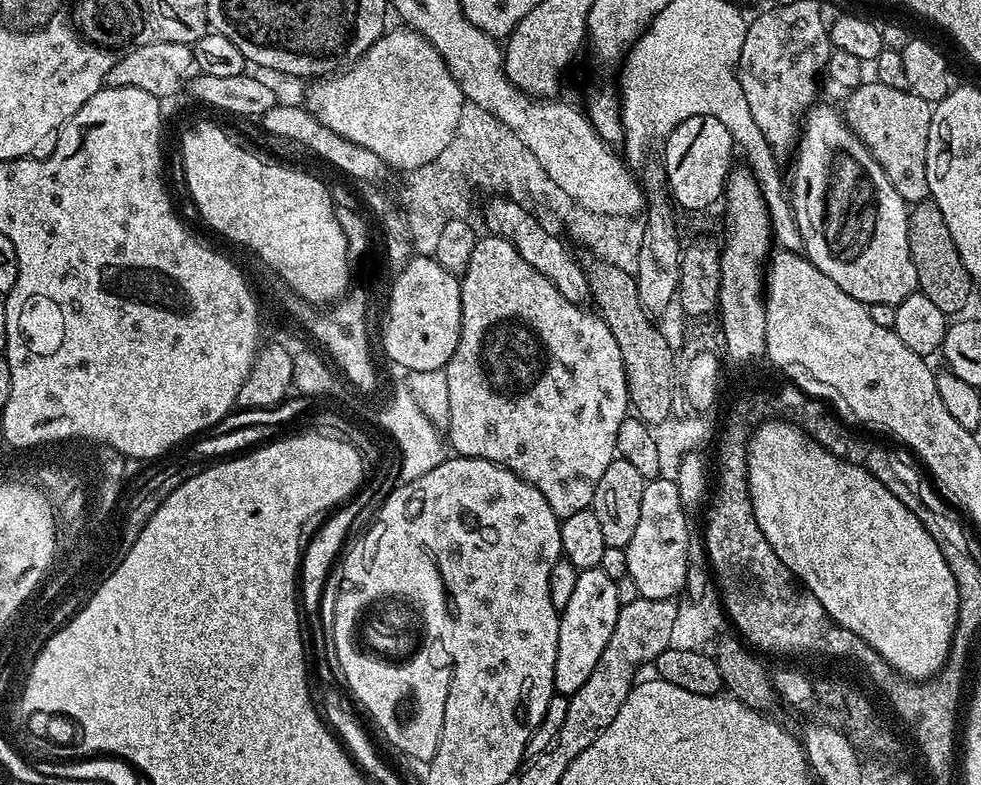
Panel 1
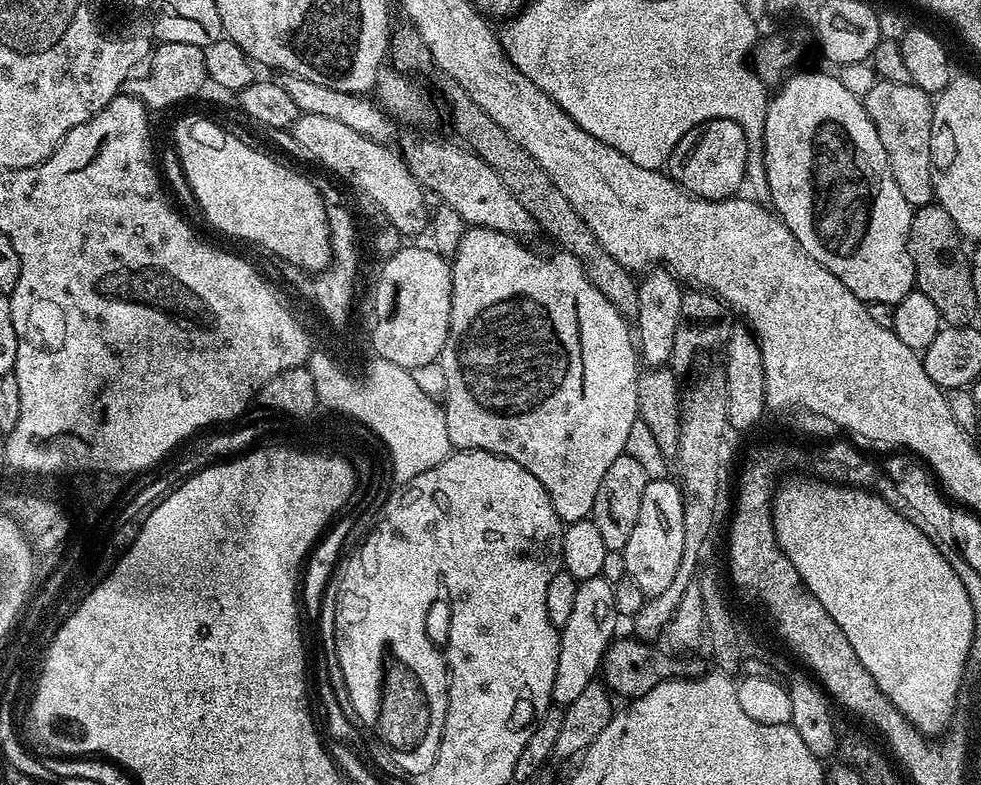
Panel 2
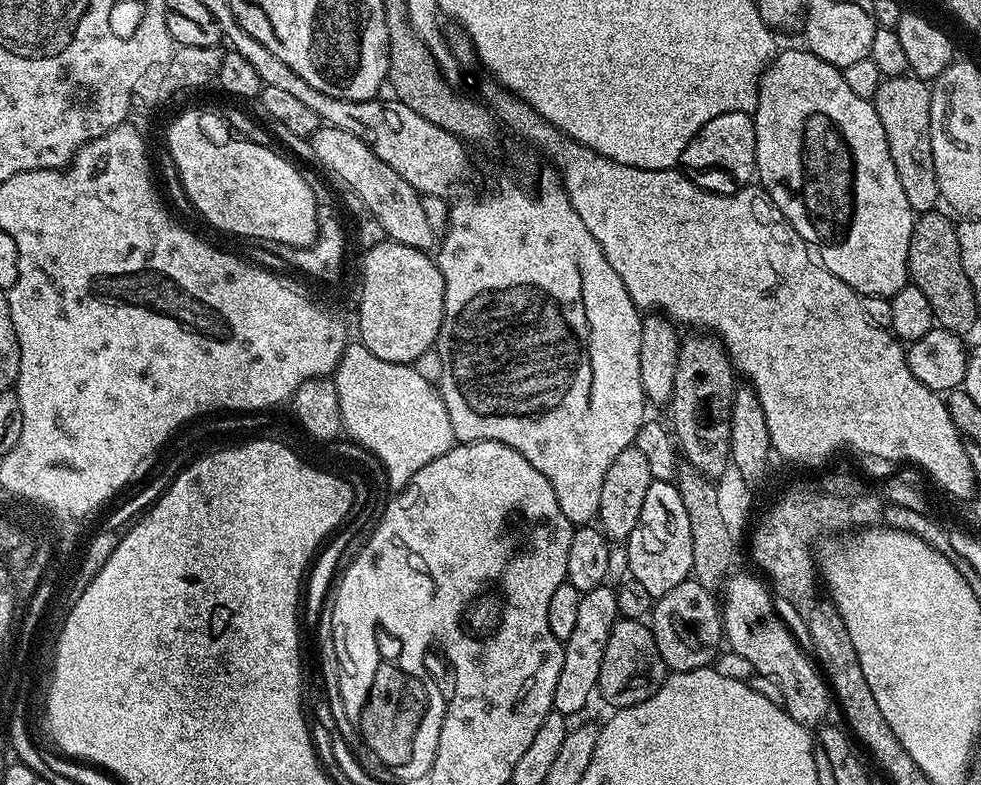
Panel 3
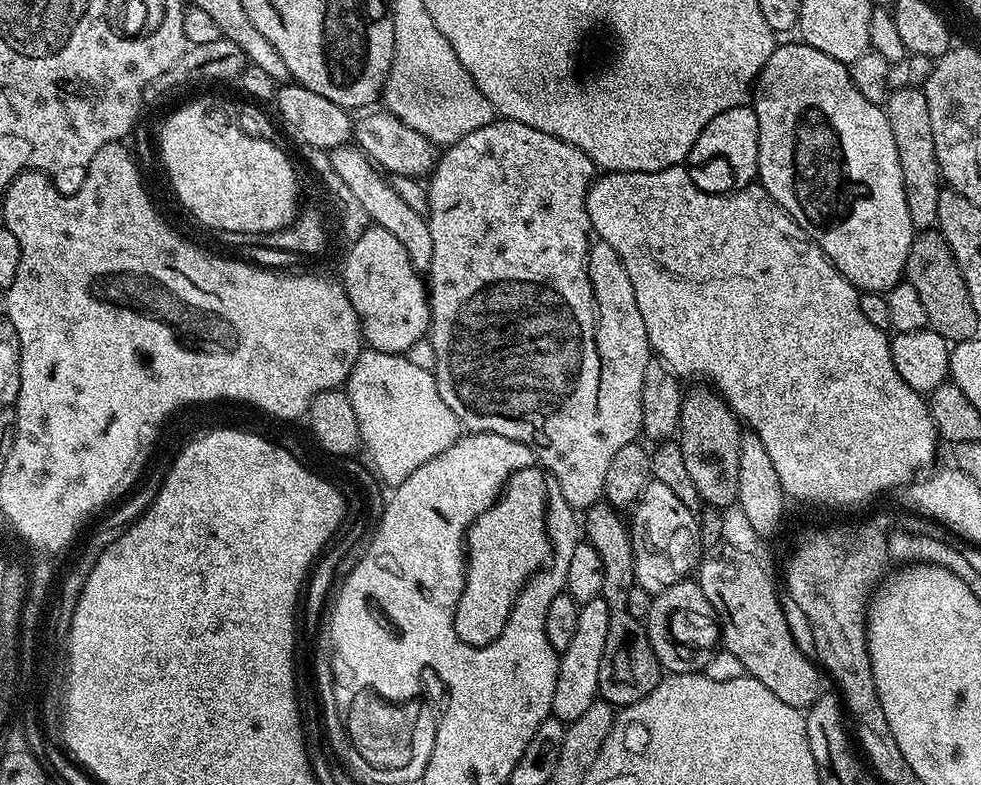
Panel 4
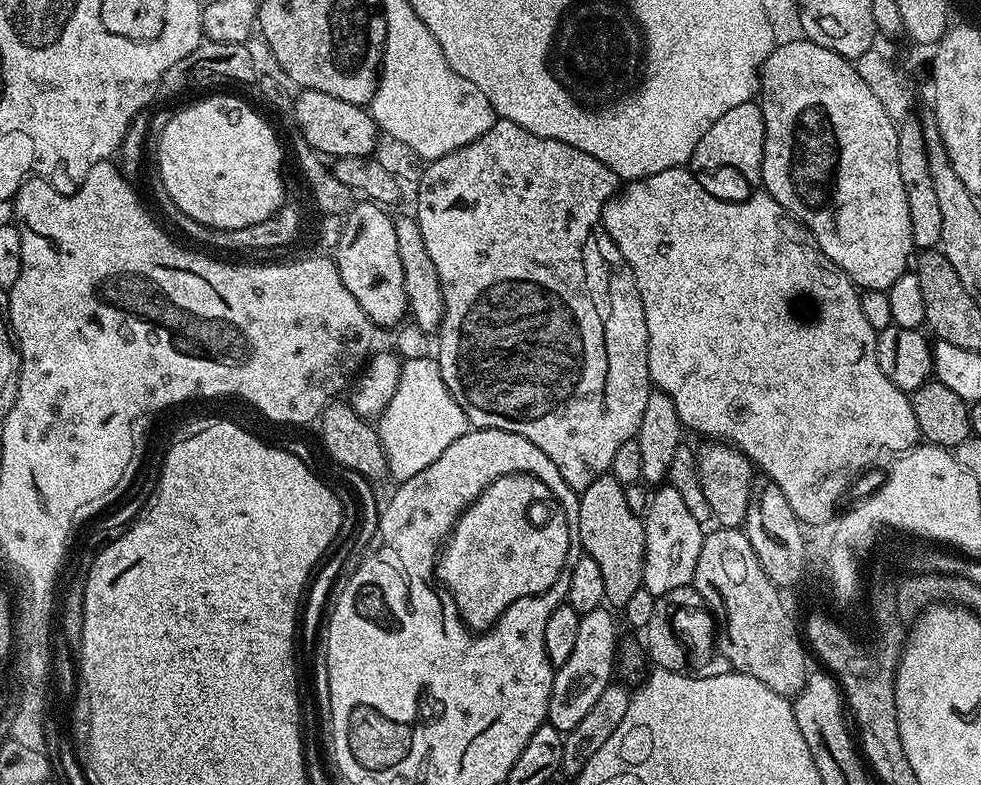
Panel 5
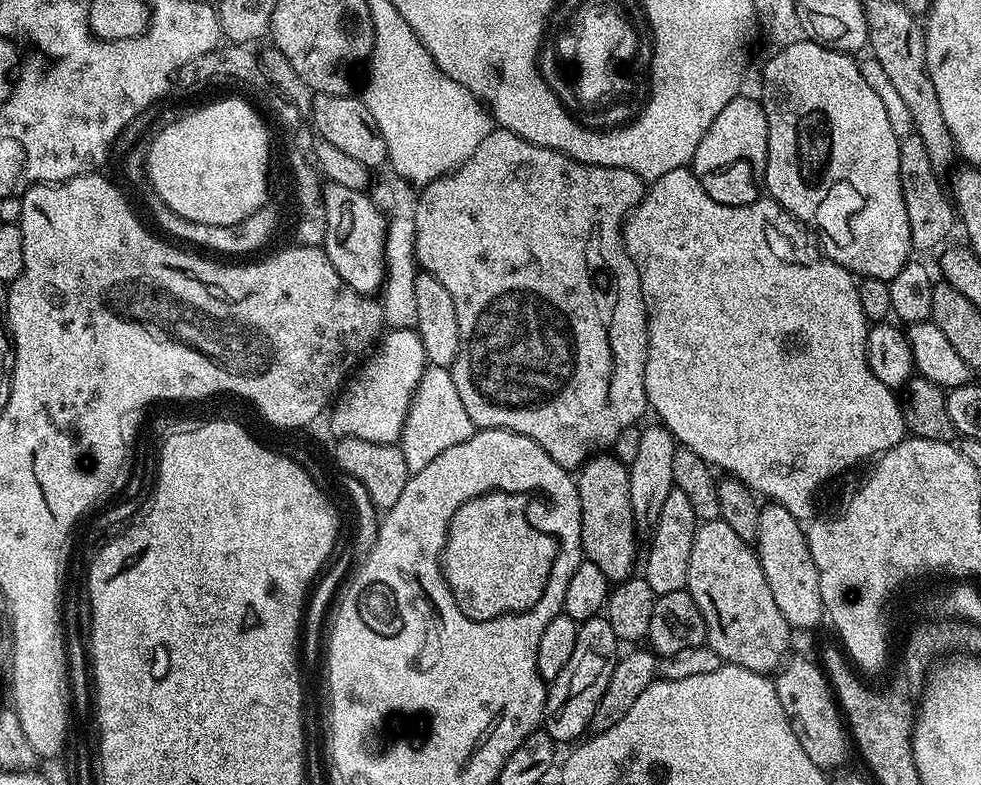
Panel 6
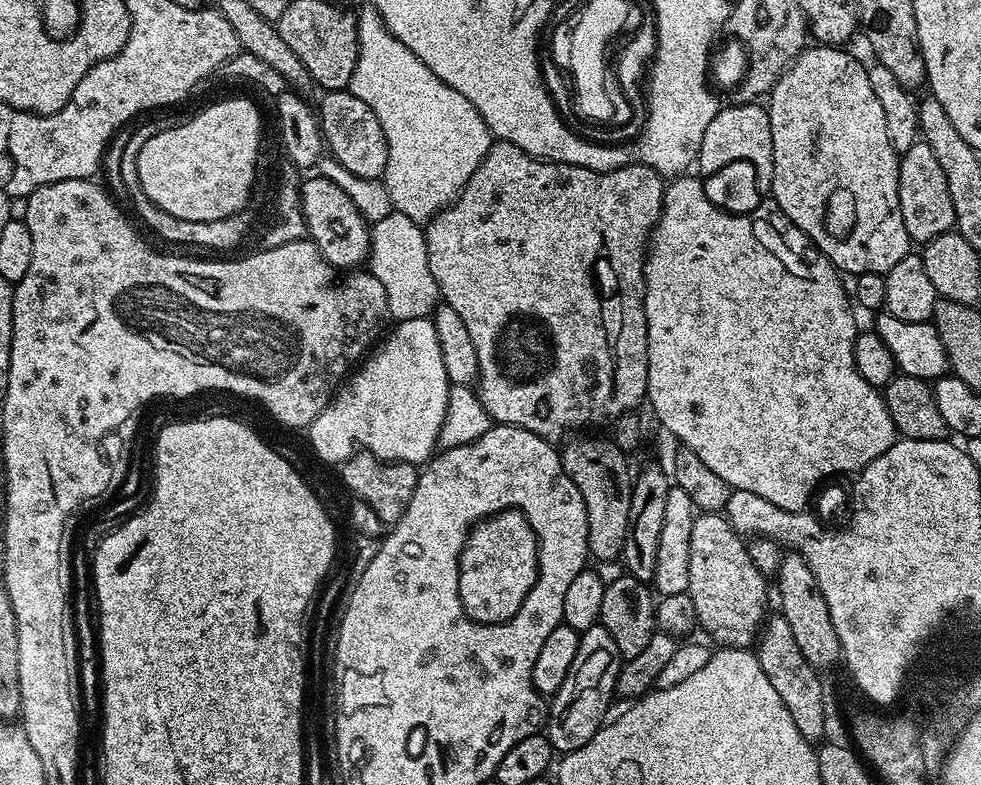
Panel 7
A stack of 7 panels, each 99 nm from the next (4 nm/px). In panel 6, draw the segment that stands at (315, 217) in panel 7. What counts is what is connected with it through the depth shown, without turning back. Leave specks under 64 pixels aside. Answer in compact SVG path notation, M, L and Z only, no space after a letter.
M325 183L322 201L325 210L325 238L323 249L334 270L364 296L375 297L384 286L384 239L386 216L367 191L349 190L347 186Z

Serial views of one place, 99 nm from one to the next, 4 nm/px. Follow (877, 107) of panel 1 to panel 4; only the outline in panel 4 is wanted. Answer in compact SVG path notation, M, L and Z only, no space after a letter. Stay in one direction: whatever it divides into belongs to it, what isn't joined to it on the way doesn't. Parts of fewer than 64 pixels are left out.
M893 87L888 94L886 111L890 134L894 134L894 146L898 146L898 162L902 162L906 210L910 210L910 222L916 232L935 229L942 177L934 150L934 130L930 126L930 106L926 106L926 94L919 87Z

